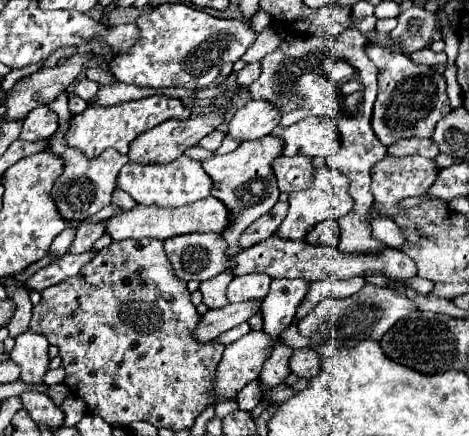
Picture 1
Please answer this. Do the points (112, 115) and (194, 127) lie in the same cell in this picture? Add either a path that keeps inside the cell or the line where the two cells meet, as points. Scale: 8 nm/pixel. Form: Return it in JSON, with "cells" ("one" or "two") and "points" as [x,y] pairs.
{"cells":"two","points":[[127,155],[131,142],[137,136],[144,134],[147,130],[151,130],[151,128],[171,118],[188,120],[193,114]]}

